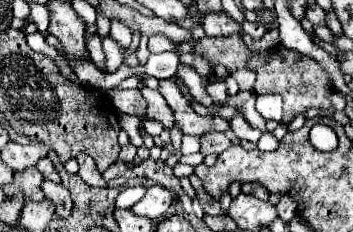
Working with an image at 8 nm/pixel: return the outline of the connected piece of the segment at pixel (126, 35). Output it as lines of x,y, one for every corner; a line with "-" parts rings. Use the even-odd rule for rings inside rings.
112,23
110,37
112,37
118,45
122,45
122,47
126,47
126,45
132,43
132,31
130,31
124,23

